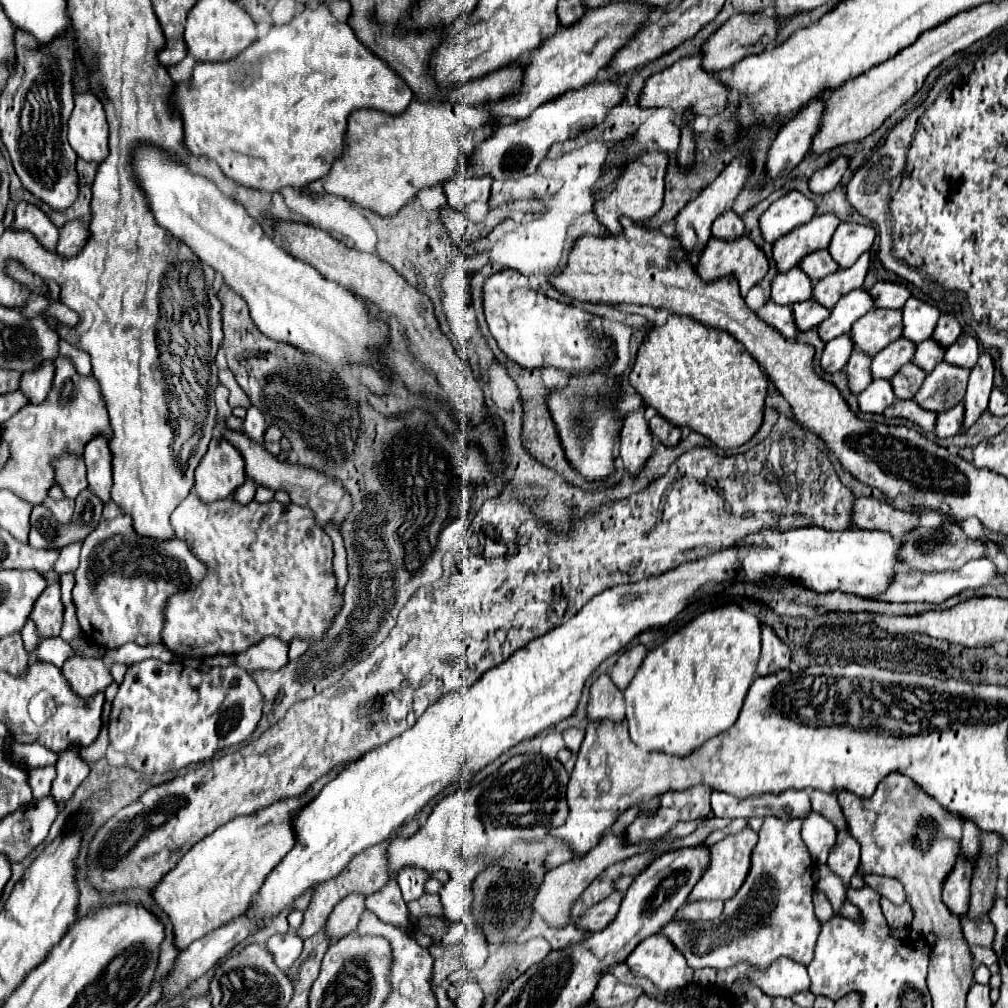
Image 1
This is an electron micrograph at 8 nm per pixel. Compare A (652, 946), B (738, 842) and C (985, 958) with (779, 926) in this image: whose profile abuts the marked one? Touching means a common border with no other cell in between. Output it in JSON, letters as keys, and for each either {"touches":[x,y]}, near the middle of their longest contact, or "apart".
{"A":{"touches":[677,950]},"B":{"touches":[748,872]},"C":"apart"}

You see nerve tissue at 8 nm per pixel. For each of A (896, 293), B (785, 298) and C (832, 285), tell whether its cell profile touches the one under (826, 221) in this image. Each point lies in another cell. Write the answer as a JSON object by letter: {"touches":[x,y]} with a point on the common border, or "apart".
{"A":"apart","B":{"touches":[788,270]},"C":"apart"}

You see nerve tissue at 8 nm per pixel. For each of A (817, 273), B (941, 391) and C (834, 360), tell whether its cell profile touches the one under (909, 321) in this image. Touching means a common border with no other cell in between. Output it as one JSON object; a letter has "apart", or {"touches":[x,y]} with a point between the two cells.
{"A":"apart","B":"apart","C":"apart"}

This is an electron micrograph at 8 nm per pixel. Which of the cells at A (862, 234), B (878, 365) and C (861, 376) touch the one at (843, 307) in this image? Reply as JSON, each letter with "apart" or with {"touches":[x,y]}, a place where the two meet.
{"A":"apart","B":"apart","C":"apart"}

